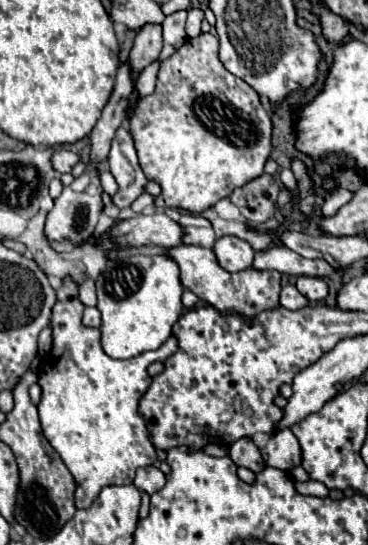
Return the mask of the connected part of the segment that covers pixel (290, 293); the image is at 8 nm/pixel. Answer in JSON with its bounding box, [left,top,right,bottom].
[280,285,310,311]

